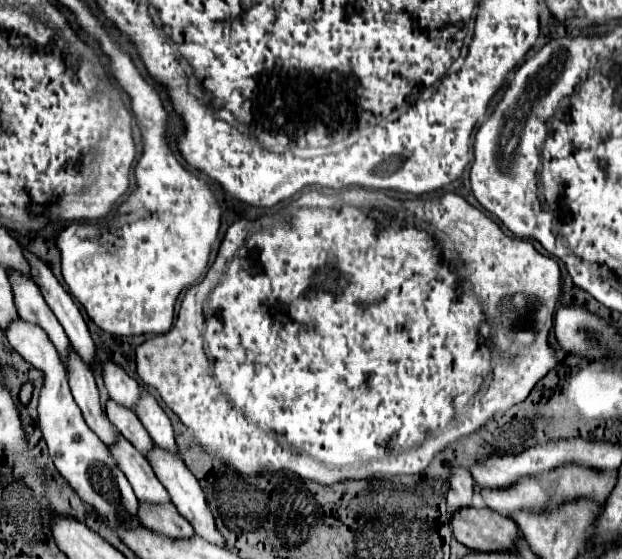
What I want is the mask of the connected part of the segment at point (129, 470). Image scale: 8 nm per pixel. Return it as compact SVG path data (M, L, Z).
M122 435L118 445L110 447L110 453L118 461L118 467L126 473L134 493L138 495L138 501L148 505L170 503L170 495L166 493L166 487L154 475L150 463L144 459L142 453L134 451L134 447Z

